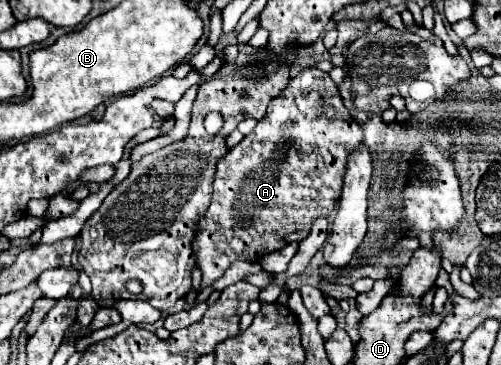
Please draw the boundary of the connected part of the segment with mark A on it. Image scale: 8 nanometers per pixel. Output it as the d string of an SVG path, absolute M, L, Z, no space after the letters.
M304 68L296 78L292 78L282 94L270 100L266 116L258 120L254 132L244 136L242 142L232 146L226 156L218 160L212 202L206 208L204 216L198 220L198 228L192 240L196 264L202 270L202 284L200 290L192 288L184 296L184 302L188 306L194 306L198 294L204 288L212 286L212 282L216 282L232 262L256 262L290 242L304 240L310 234L316 218L330 216L334 212L336 202L342 194L342 180L346 174L348 156L360 142L362 132L356 124L352 124L352 118L338 94L338 86L326 72L318 68Z

